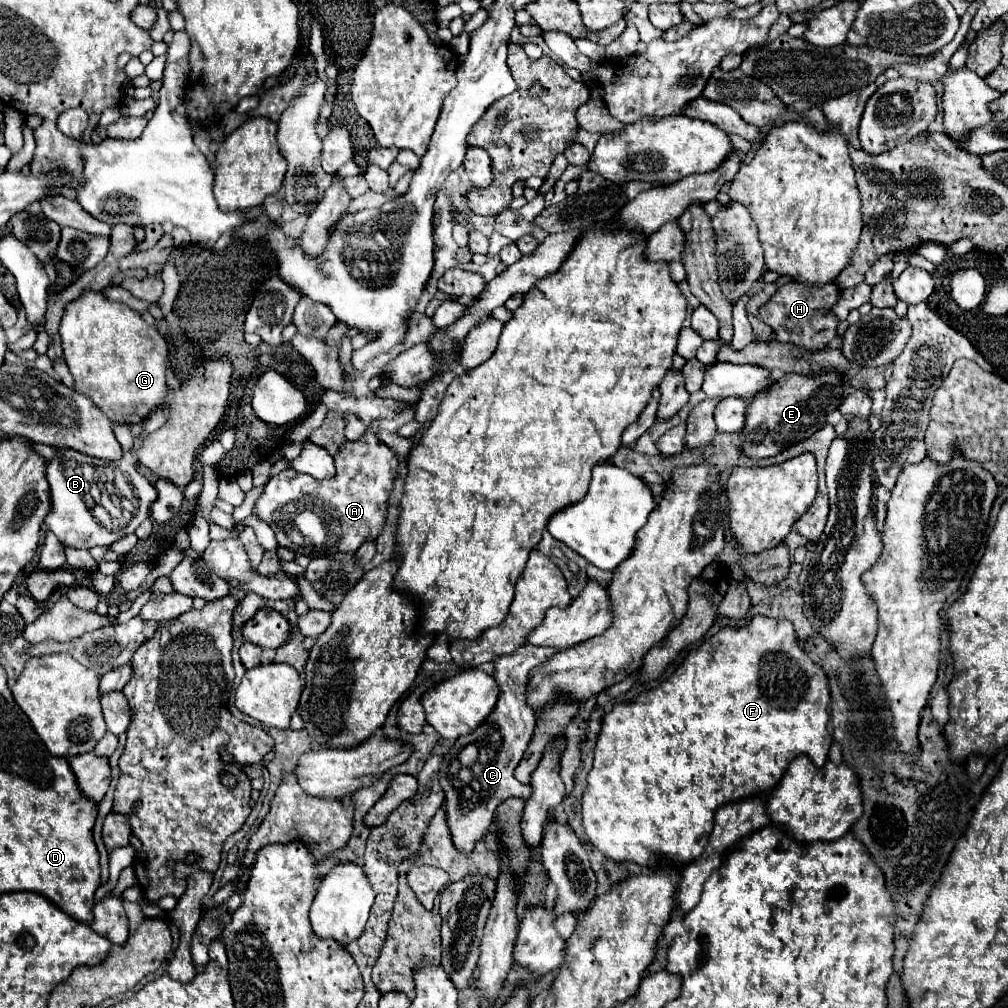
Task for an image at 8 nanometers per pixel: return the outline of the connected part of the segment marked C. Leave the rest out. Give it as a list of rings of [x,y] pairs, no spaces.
[[[526,644],[508,656],[498,656],[494,660],[494,678],[500,684],[500,698],[492,716],[488,716],[488,720],[476,728],[476,732],[460,736],[452,750],[444,754],[446,766],[440,766],[438,778],[444,790],[446,822],[452,834],[452,842],[460,852],[470,854],[476,842],[488,836],[496,808],[506,798],[528,798],[532,792],[514,778],[514,768],[522,760],[536,726],[536,714],[526,706],[524,692],[528,684],[528,672],[548,662],[552,654],[552,648],[532,648]]]

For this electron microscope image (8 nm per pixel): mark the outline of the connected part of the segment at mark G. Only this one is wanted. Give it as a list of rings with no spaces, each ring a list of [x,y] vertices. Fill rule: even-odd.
[[[88,294],[74,300],[64,312],[60,324],[64,358],[74,378],[74,390],[88,396],[112,422],[116,424],[140,424],[152,412],[162,408],[166,400],[166,360],[168,342],[158,334],[154,326],[148,326],[138,312],[120,302],[110,302],[104,294]]]

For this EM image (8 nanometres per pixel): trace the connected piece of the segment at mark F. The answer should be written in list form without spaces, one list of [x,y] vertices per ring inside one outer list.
[[[754,616],[752,622],[740,630],[736,628],[722,628],[718,634],[710,640],[692,650],[684,664],[668,678],[656,687],[640,694],[634,701],[628,703],[616,703],[610,714],[604,716],[602,732],[596,742],[594,750],[594,766],[588,774],[588,788],[582,798],[582,816],[584,816],[584,828],[588,834],[588,840],[610,860],[614,862],[632,862],[638,866],[656,868],[662,864],[662,860],[672,862],[674,866],[684,866],[684,862],[696,860],[708,842],[708,836],[714,828],[714,812],[736,800],[744,800],[750,796],[764,796],[768,794],[784,776],[788,764],[800,756],[806,754],[816,768],[822,768],[828,760],[830,744],[834,742],[832,734],[828,732],[828,702],[830,702],[830,690],[828,690],[828,676],[820,666],[816,666],[808,654],[798,646],[794,626],[788,620],[774,620],[768,616]]]

